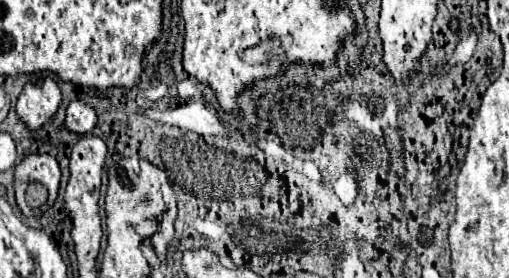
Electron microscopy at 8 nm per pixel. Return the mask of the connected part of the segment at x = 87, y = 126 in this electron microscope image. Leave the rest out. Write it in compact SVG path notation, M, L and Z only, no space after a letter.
M74 99L70 105L68 105L68 113L66 113L66 127L78 135L84 135L84 133L90 133L94 127L96 127L96 111L80 101L80 99Z

